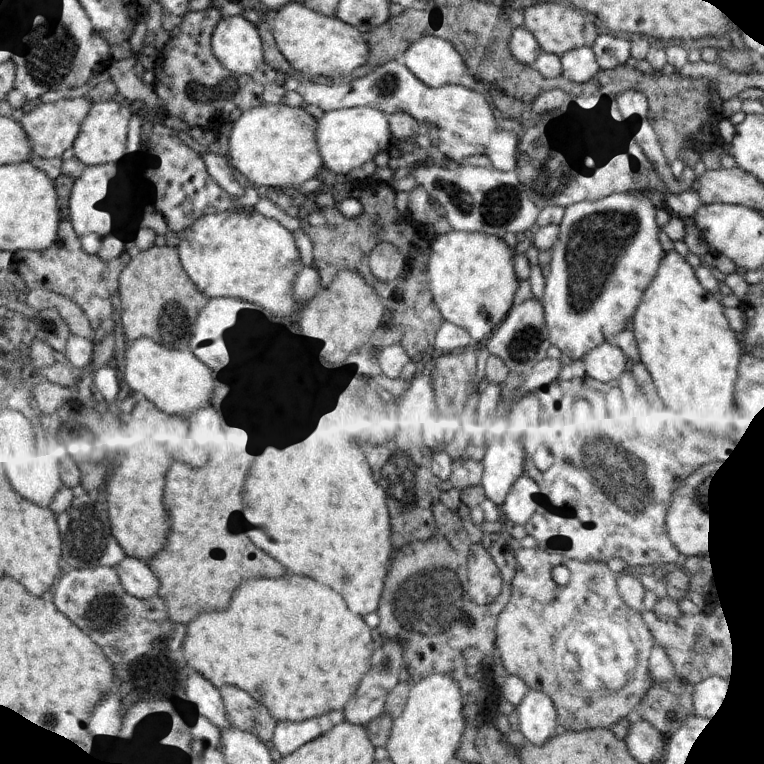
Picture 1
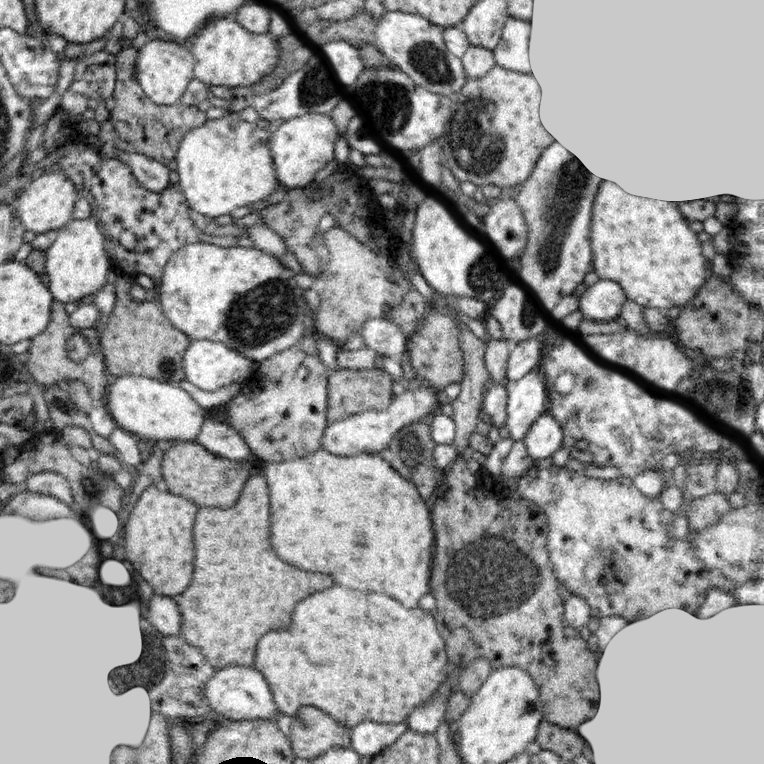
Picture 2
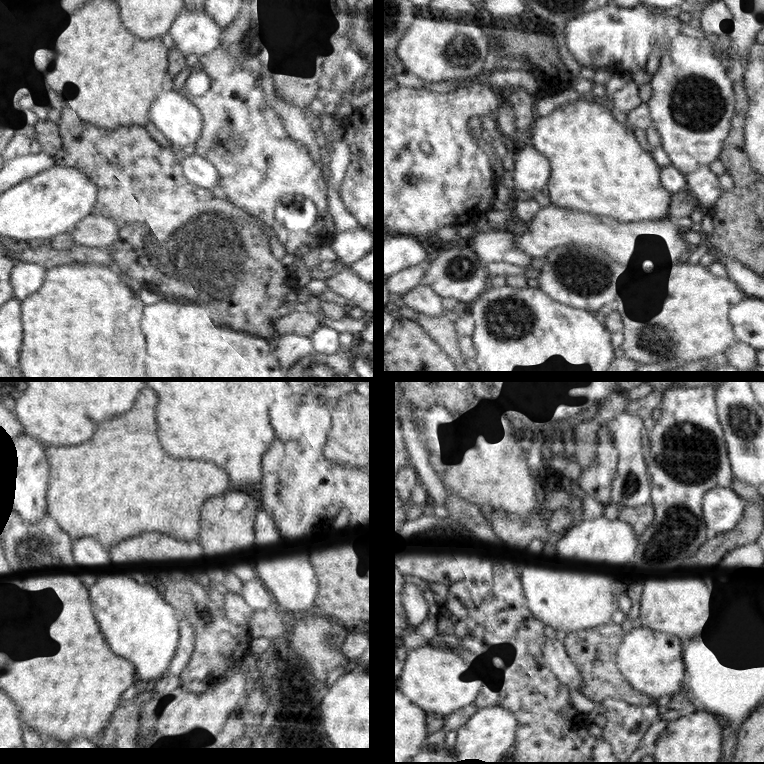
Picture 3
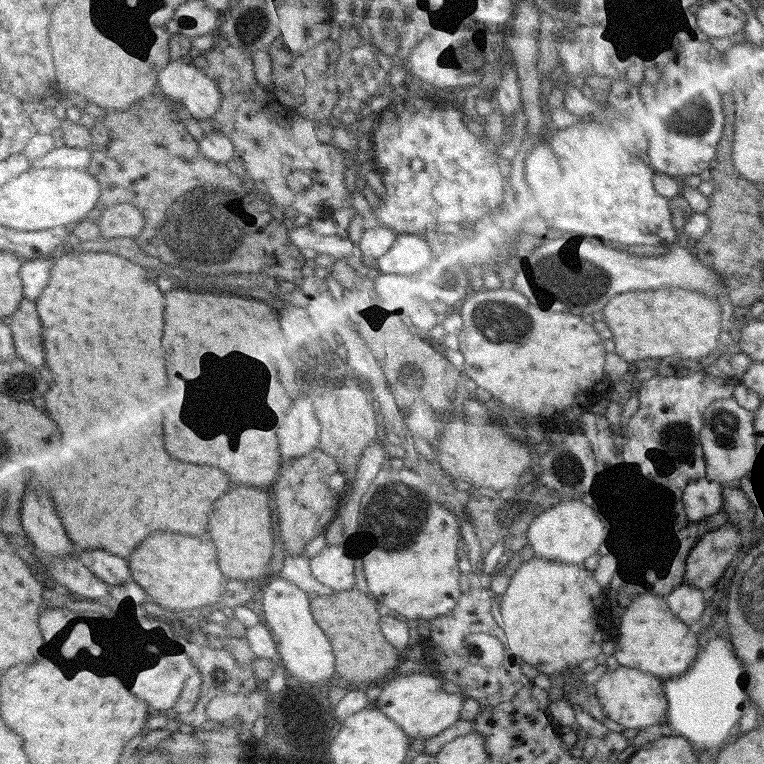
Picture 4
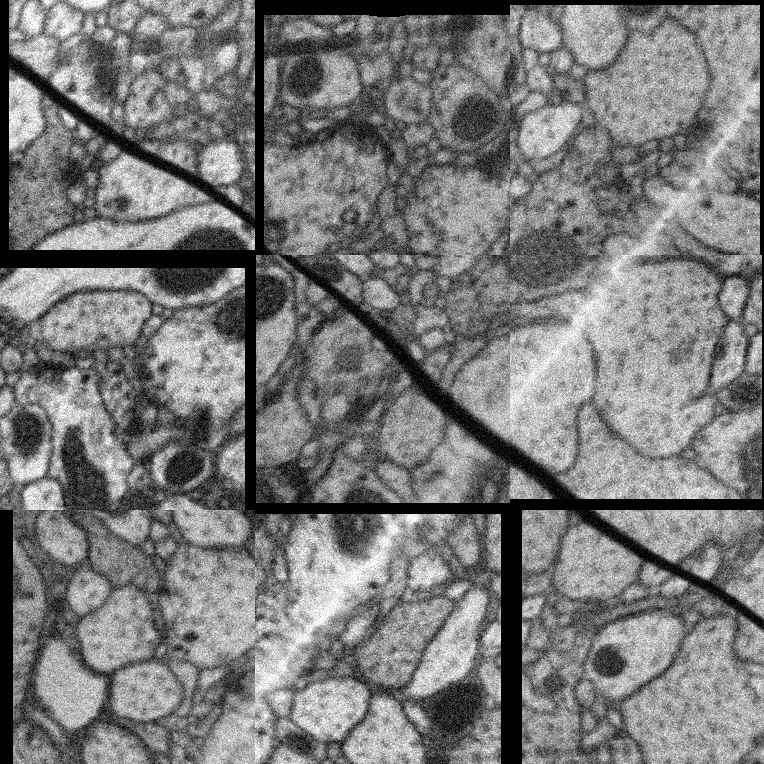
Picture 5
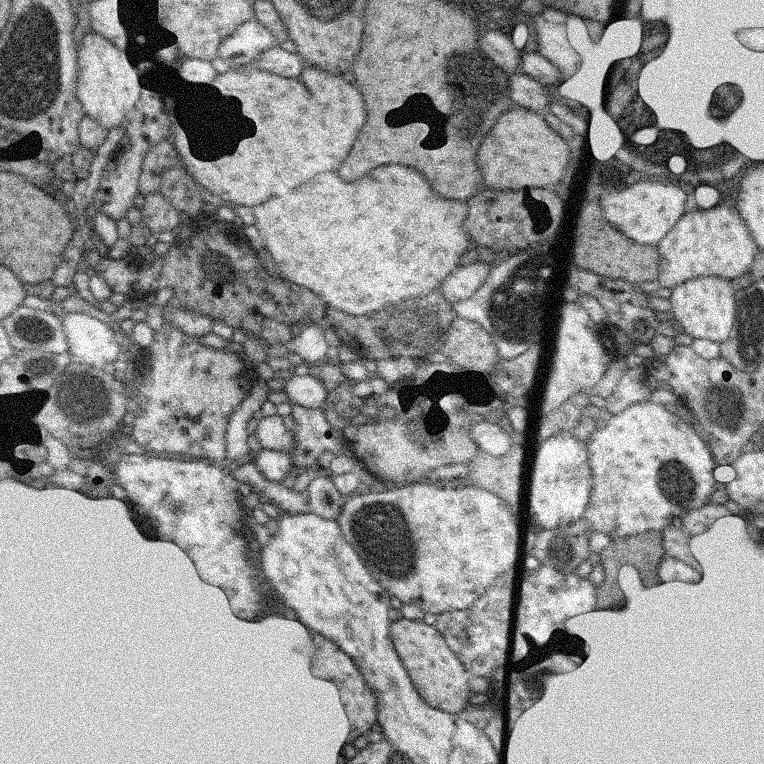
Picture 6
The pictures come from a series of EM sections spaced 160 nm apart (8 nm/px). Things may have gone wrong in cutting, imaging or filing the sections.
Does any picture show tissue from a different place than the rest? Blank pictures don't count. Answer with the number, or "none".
none

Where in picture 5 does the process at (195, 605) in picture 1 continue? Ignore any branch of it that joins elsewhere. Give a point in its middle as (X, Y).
(645, 522)

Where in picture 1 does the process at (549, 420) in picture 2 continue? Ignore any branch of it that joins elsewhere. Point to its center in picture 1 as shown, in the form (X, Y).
(523, 498)

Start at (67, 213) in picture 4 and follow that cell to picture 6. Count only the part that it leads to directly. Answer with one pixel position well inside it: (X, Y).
(109, 87)

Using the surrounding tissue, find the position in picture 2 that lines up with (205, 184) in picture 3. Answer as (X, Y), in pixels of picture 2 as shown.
(561, 588)

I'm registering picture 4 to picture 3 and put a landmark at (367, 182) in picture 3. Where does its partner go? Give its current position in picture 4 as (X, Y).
(381, 178)

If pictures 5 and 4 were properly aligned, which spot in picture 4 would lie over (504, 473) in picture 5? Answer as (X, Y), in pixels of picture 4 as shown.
(266, 494)

